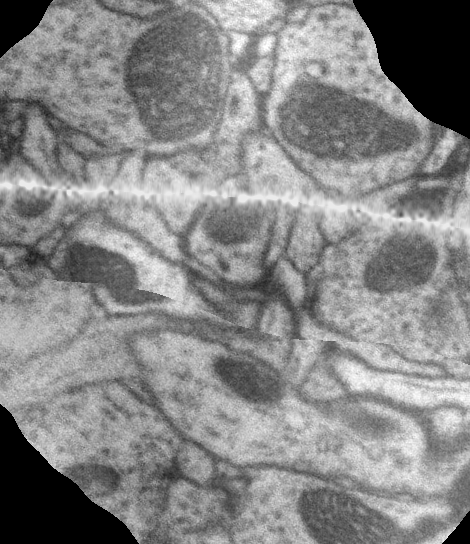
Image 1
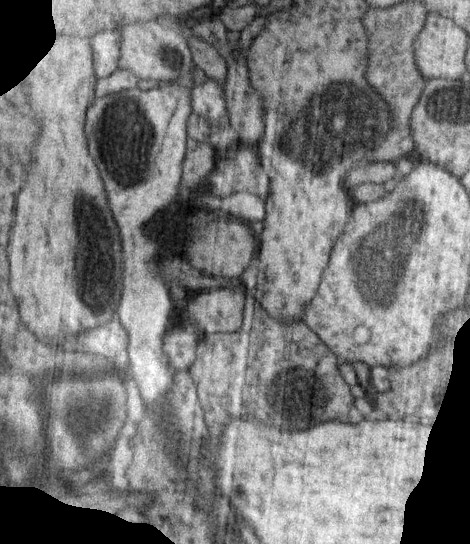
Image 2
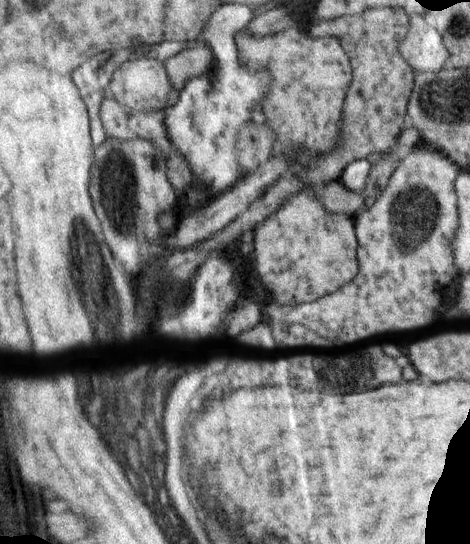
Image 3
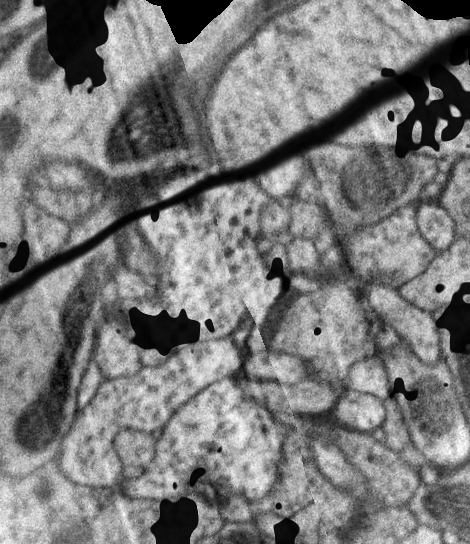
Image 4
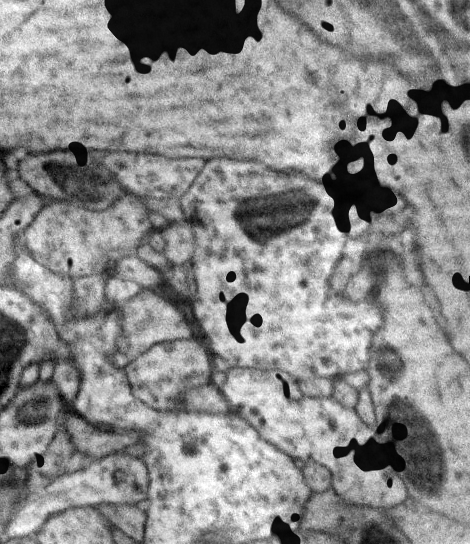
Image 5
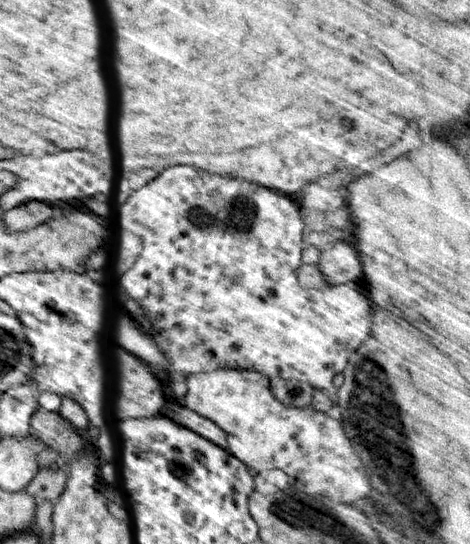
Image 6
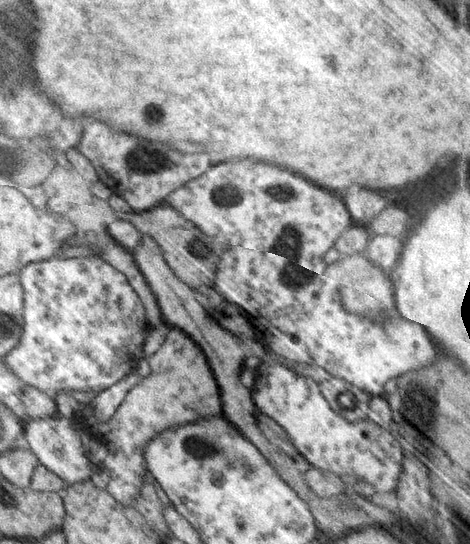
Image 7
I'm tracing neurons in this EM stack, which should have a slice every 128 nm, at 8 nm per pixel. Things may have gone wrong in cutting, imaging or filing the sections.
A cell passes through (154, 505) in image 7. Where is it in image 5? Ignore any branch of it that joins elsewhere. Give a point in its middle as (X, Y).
(127, 518)

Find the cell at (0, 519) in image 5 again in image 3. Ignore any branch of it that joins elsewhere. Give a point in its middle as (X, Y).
(463, 113)

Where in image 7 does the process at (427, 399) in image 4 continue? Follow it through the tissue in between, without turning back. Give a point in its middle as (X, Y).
(18, 466)

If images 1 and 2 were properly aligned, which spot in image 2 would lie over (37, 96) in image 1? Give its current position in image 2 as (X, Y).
(254, 18)

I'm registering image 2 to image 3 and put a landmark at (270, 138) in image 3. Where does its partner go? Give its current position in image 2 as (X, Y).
(276, 113)

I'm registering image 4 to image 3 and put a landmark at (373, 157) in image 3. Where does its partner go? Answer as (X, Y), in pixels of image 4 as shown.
(383, 436)

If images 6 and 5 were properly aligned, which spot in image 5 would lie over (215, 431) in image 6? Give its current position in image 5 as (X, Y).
(255, 424)

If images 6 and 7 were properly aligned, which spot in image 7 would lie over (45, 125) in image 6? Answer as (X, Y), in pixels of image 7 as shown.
(50, 108)

